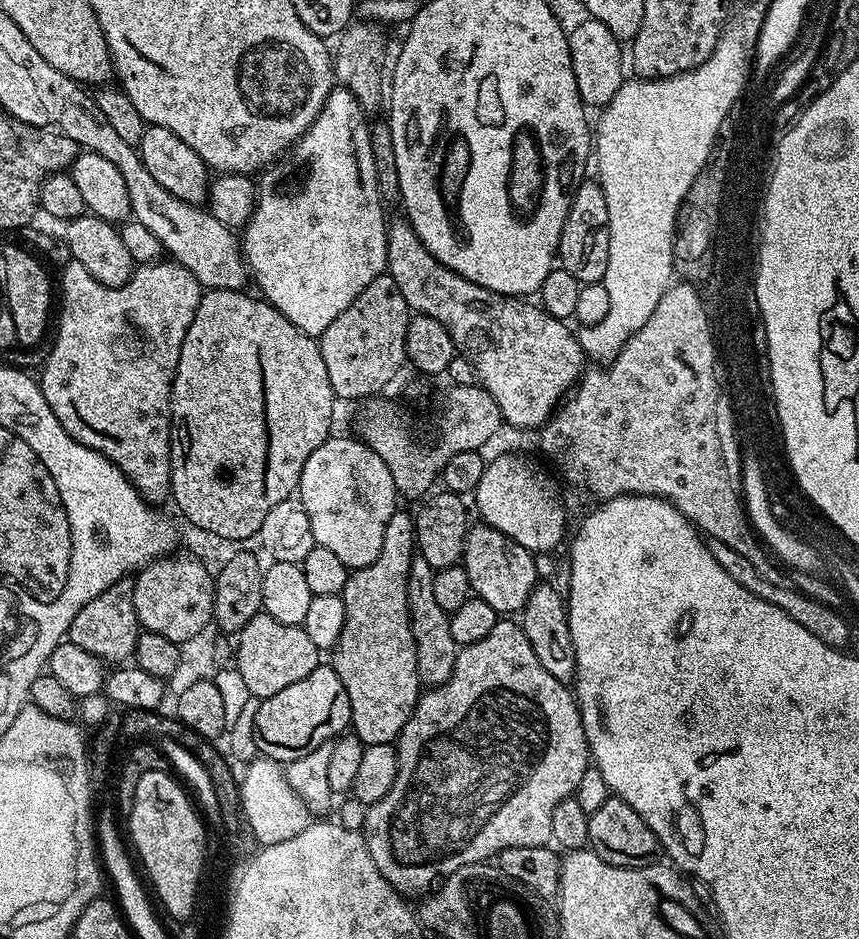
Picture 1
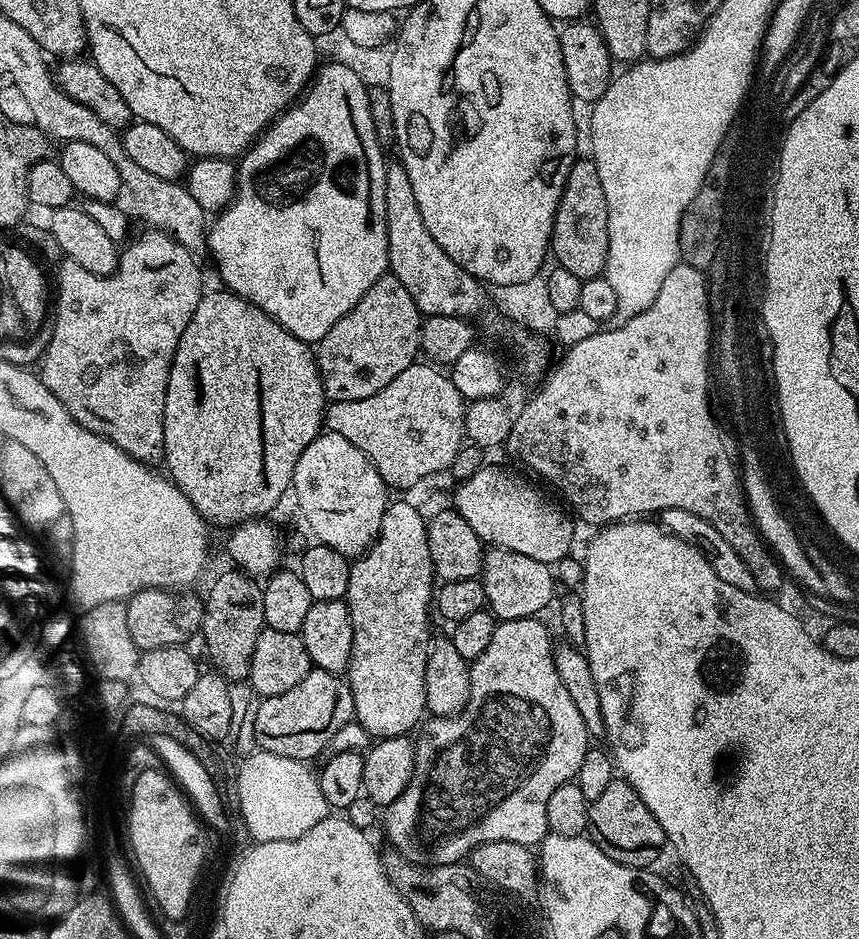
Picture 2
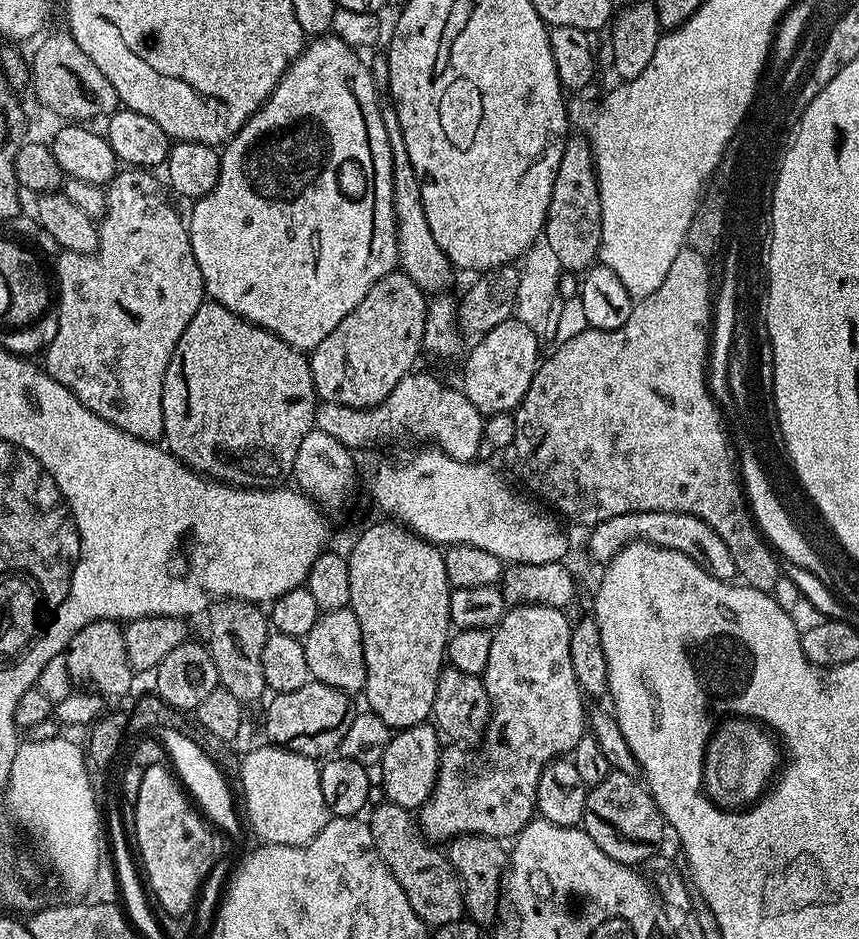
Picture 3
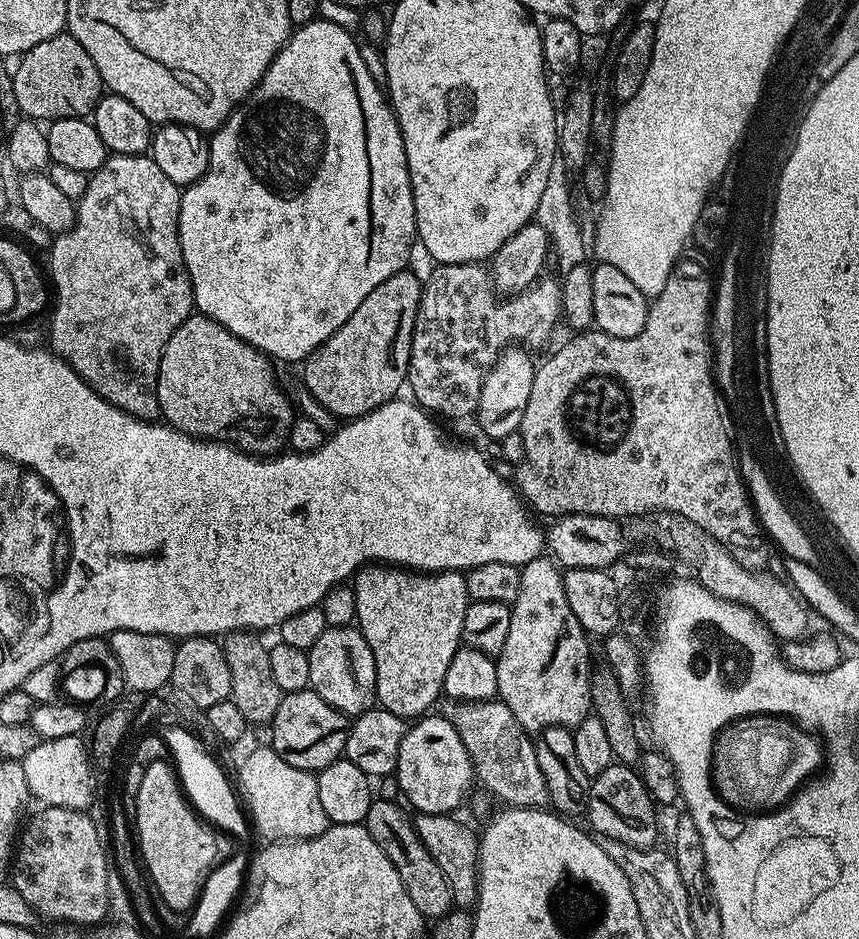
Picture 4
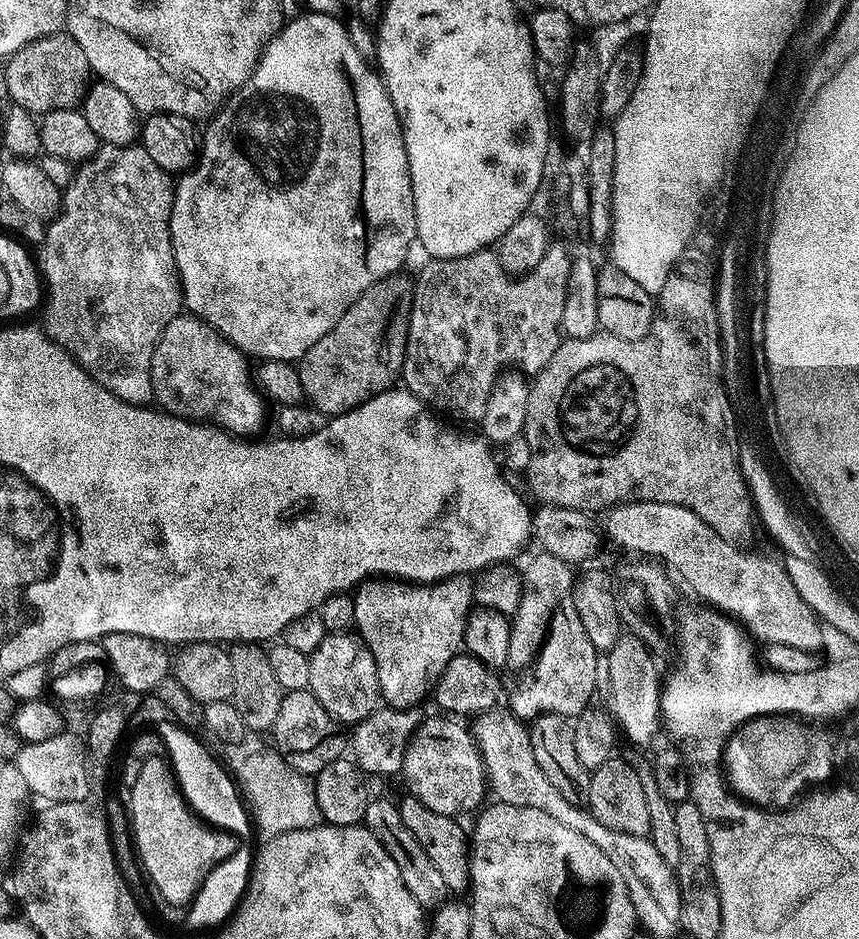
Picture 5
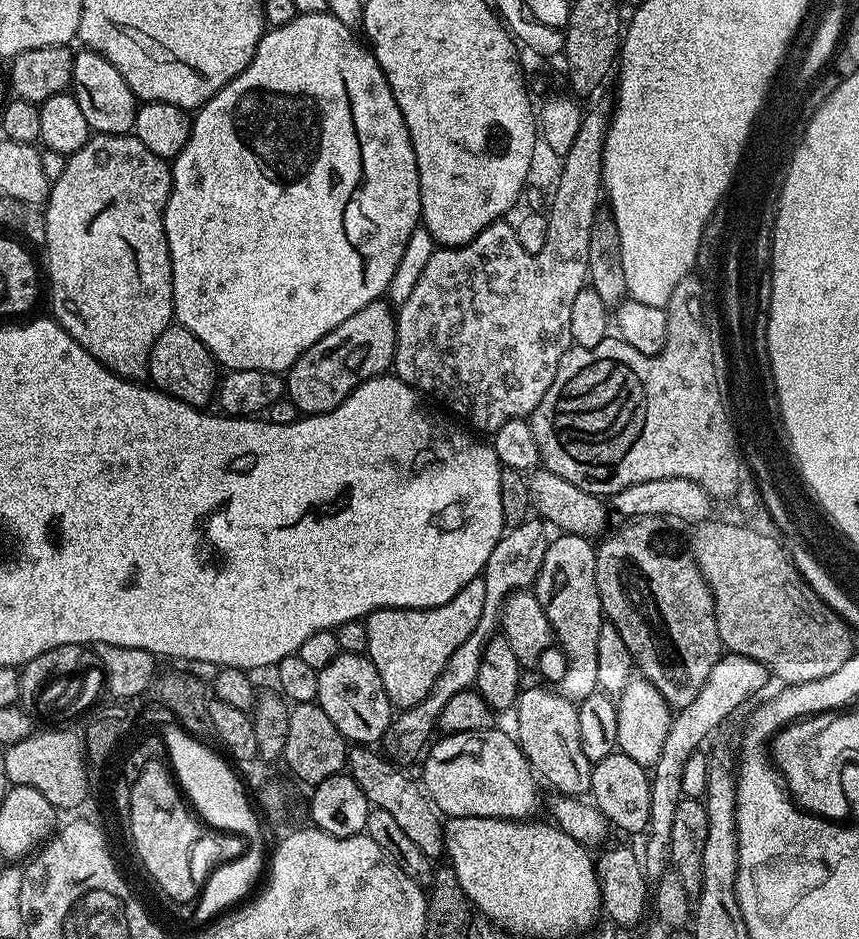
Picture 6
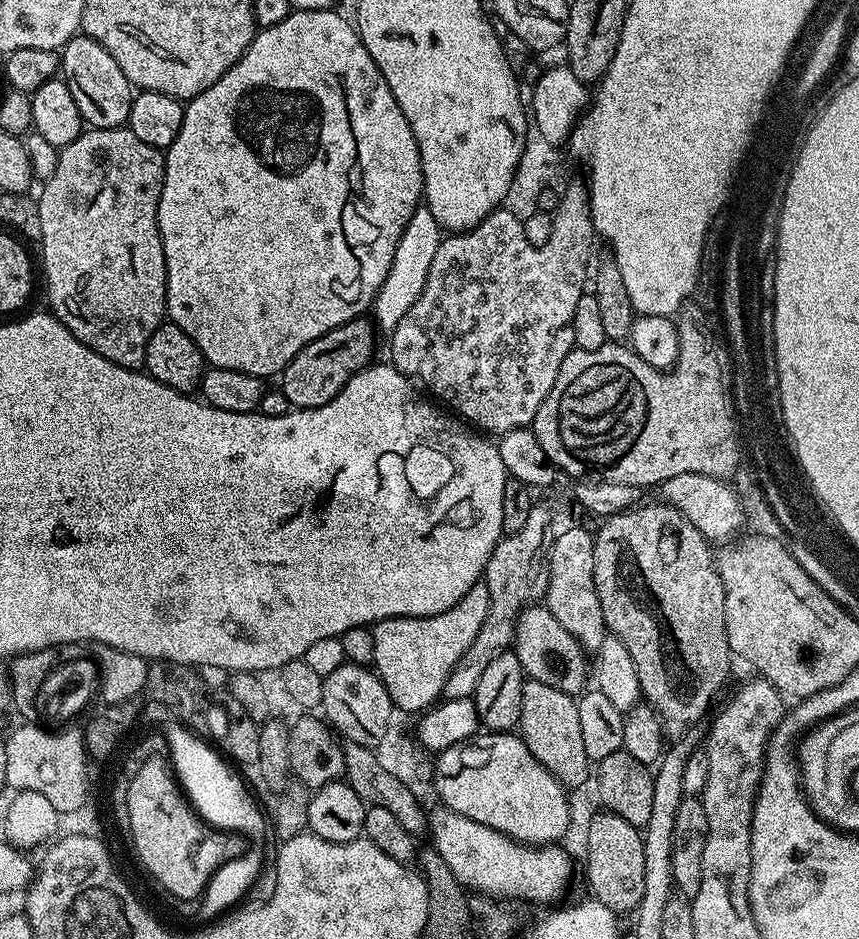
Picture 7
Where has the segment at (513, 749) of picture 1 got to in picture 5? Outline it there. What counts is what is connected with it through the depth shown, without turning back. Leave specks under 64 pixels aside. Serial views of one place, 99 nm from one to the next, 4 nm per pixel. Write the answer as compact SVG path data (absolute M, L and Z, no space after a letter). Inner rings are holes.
M540 550L537 551L537 553L537 556L529 562L528 569L523 569L523 602L514 619L511 621L512 633L510 634L510 654L508 655L508 662L510 665L510 672L513 672L513 674L516 675L516 693L512 696L512 705L510 705L510 708L515 715L521 718L535 718L539 716L541 712L554 712L559 716L575 718L579 716L583 708L589 707L589 705L593 703L592 695L596 692L596 659L598 659L598 653L594 646L594 642L590 642L586 626L582 624L582 618L576 609L576 585L578 583L578 576L577 574L575 575L572 573L572 570L574 570L573 565L567 560L558 558L549 552Z

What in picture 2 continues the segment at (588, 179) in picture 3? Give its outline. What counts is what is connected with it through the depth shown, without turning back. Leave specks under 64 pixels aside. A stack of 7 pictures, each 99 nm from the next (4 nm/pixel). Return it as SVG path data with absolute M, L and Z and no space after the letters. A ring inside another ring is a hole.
M577 158L569 164L570 174L562 190L562 198L554 214L551 255L555 263L570 270L582 280L593 280L603 273L608 257L608 207L602 190L602 178L598 178L598 166L591 158Z

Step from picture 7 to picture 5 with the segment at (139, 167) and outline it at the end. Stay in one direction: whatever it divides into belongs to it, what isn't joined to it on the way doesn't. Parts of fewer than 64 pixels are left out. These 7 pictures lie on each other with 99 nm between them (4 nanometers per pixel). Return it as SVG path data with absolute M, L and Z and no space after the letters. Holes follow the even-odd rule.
M101 143L100 149L75 169L70 186L63 189L60 210L47 225L47 232L42 247L39 249L41 252L38 252L38 263L46 285L43 331L48 333L50 339L62 345L103 388L110 390L115 396L126 402L141 406L147 405L153 399L152 359L154 358L154 346L158 346L158 338L162 338L162 330L166 330L166 326L170 326L170 322L174 322L174 318L181 315L184 303L184 291L180 289L180 275L170 238L170 214L175 197L173 177L166 170L162 170L162 166L158 166L158 162L154 162L154 158L150 158L150 154L146 154L146 150L139 143Z

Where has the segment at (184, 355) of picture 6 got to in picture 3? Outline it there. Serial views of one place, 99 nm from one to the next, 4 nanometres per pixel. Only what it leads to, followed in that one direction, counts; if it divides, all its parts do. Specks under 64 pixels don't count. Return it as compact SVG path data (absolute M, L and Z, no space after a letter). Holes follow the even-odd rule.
M205 302L198 306L198 314L190 318L190 326L182 330L182 338L178 338L178 346L170 358L170 366L166 366L166 382L162 382L162 418L164 419L163 443L172 455L177 456L182 463L192 468L202 476L219 480L233 486L276 486L287 481L292 476L294 458L298 458L298 446L302 446L302 438L313 431L315 412L318 405L316 387L312 371L308 365L309 357L301 349L292 348L282 338L272 332L243 320L221 304Z

